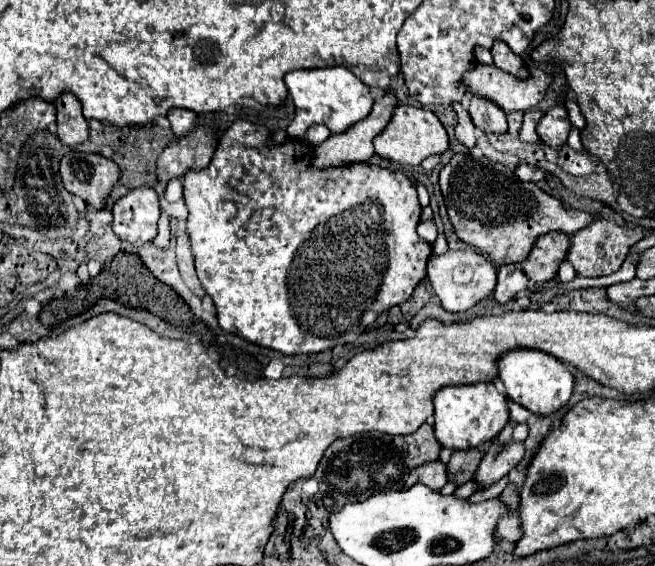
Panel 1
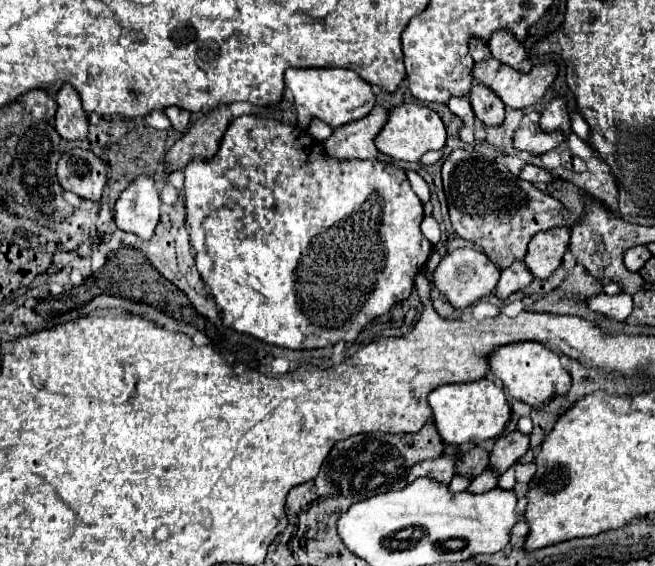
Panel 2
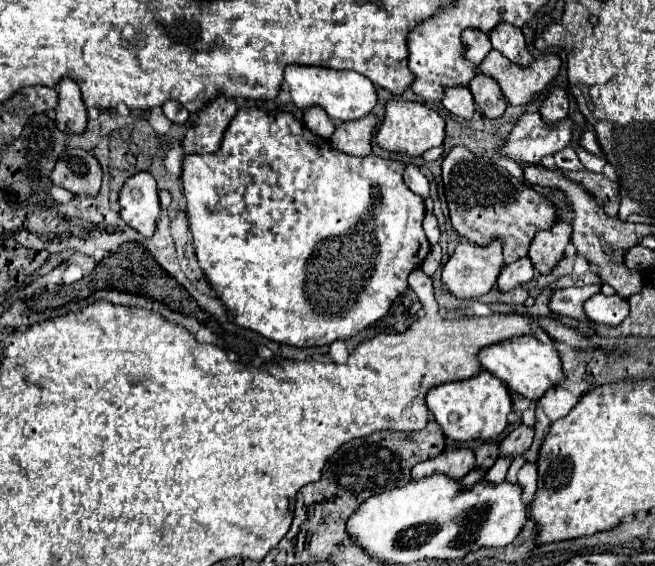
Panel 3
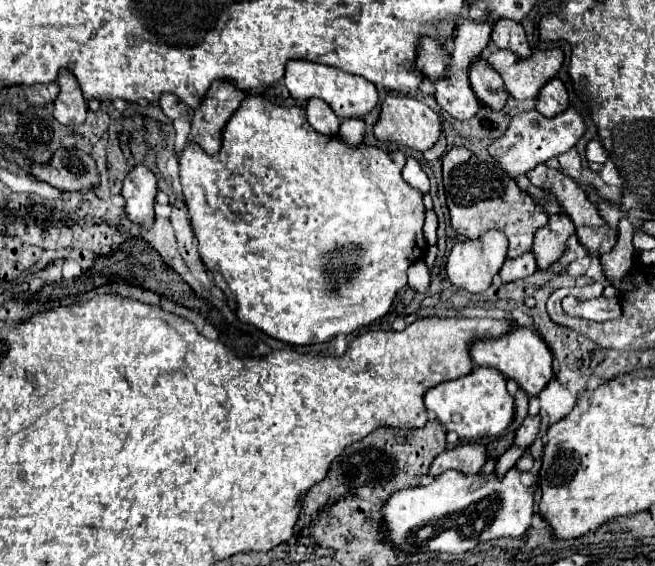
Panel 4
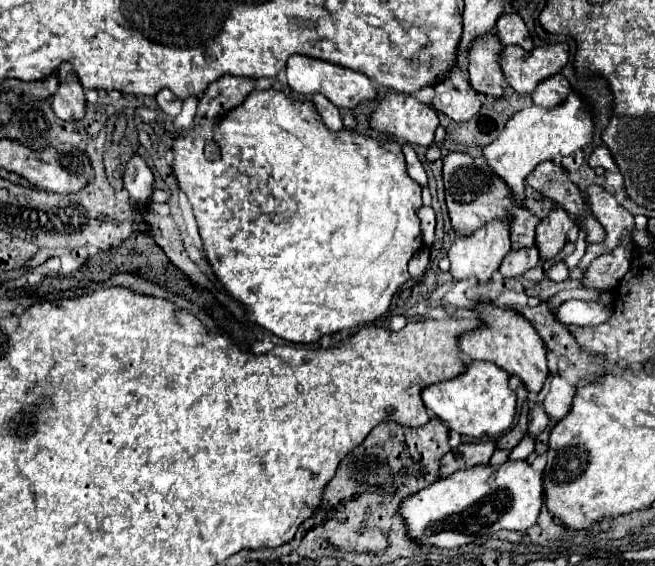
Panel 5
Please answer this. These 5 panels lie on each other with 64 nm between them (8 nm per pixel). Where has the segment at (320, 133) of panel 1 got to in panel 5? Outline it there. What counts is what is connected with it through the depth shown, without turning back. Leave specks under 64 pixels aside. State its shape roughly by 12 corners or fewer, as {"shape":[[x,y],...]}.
{"shape":[[314,94],[324,124],[344,128],[340,110],[326,96]]}

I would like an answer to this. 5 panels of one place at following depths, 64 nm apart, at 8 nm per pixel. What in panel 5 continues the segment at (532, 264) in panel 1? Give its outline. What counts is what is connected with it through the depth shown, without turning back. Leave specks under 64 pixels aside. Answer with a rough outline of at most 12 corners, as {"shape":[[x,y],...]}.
{"shape":[[552,208],[536,228],[540,258],[554,258],[574,220]]}

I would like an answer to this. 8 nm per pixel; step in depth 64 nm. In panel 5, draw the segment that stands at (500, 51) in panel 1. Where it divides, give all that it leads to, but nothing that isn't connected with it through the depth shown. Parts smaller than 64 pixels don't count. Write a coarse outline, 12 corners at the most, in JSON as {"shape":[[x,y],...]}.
{"shape":[[512,12],[496,22],[502,44],[532,50],[524,20]]}

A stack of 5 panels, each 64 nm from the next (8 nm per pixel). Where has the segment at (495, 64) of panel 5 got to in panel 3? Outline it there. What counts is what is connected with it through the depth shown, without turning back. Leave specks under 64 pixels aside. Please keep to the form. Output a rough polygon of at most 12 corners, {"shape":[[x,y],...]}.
{"shape":[[476,72],[468,88],[480,114],[500,118],[508,102],[490,76]]}

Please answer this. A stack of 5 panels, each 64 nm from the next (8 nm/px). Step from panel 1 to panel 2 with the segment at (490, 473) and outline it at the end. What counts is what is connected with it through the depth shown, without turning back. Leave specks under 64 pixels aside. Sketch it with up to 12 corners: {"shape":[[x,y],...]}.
{"shape":[[520,430],[498,438],[490,450],[490,468],[504,474],[530,448]]}

